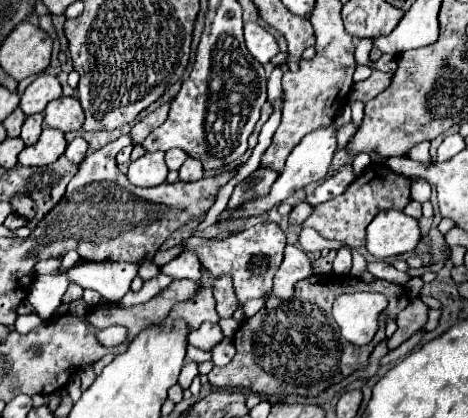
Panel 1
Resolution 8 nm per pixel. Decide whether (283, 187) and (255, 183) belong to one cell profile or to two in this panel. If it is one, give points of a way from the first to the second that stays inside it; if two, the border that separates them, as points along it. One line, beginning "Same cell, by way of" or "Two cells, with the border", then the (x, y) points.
Two cells, with the border (229, 211), (234, 211), (248, 204), (248, 202), (253, 202), (255, 199), (268, 195), (274, 182), (278, 179), (279, 173)

